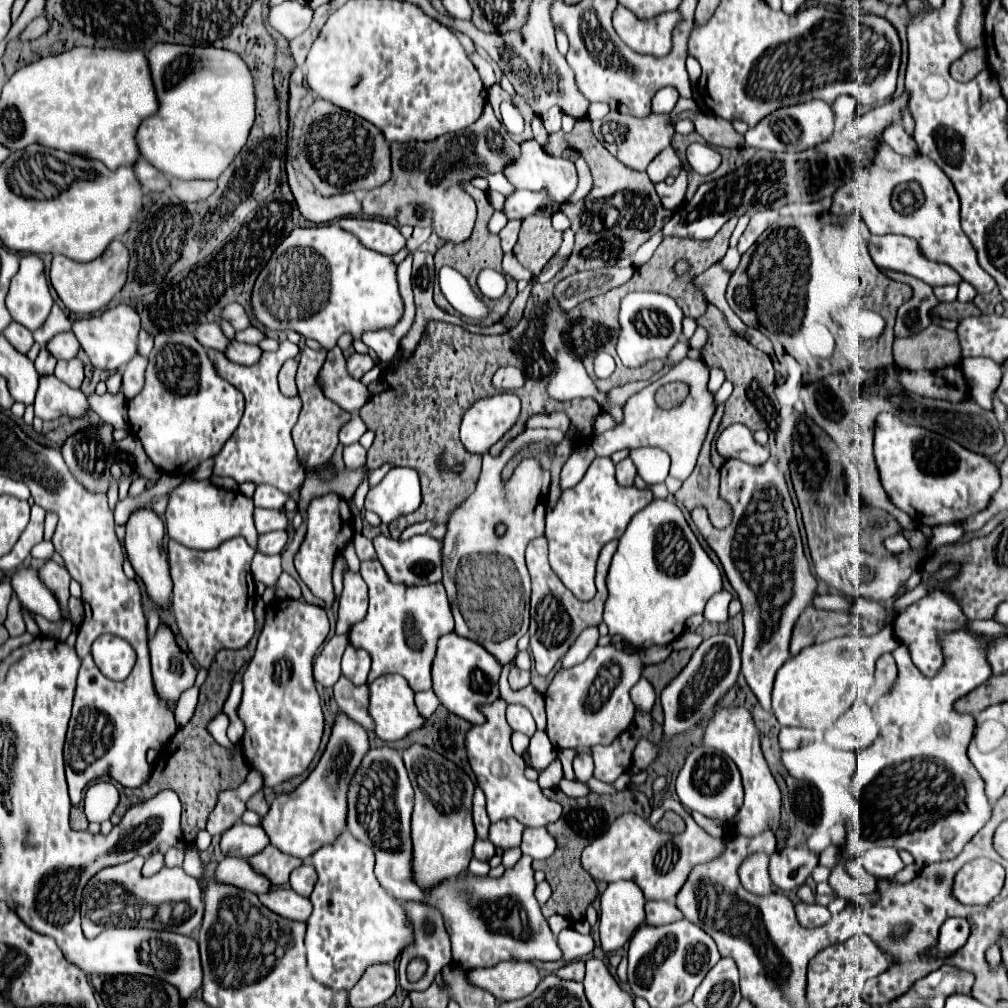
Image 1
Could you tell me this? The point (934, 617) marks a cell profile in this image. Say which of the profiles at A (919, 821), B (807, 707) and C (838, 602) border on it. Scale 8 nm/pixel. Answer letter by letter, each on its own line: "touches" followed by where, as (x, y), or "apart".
A: touches (940, 650)
B: touches (895, 634)
C: apart

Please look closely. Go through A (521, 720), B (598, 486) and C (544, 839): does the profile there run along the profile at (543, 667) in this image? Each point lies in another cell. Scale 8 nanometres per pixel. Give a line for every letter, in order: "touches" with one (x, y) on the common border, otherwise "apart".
A: apart
B: touches (560, 578)
C: apart

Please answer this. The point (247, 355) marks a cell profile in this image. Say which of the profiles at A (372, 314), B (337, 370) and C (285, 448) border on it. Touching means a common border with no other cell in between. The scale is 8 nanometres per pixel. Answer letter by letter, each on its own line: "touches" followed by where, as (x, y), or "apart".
A: apart
B: apart
C: touches (241, 363)

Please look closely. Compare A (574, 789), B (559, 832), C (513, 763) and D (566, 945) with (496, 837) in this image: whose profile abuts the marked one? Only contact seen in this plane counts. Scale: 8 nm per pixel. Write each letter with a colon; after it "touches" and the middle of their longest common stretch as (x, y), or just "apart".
A: apart
B: apart
C: touches (511, 818)
D: apart

